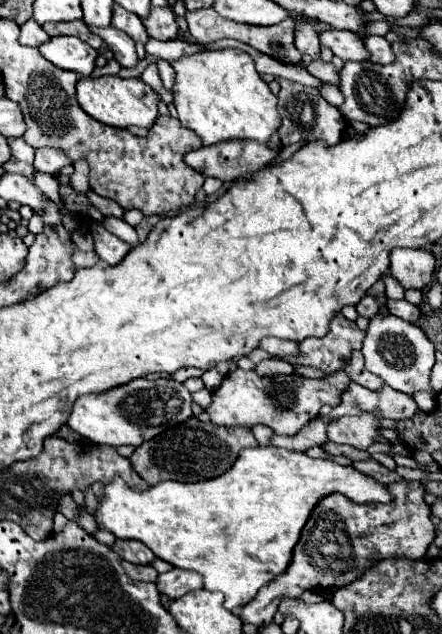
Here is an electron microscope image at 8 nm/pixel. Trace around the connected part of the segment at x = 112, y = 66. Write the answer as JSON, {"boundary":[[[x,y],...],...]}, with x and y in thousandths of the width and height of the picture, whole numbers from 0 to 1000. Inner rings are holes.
{"boundary":[[[256,91],[244,95],[235,106],[217,106],[201,121],[226,121],[233,118],[262,118],[274,110],[271,101]]]}

